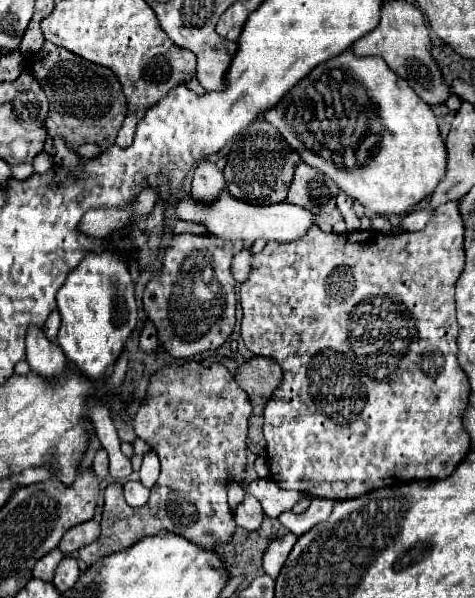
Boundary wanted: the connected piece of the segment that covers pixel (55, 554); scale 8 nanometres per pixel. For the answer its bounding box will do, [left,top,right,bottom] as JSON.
[33,549,63,581]

